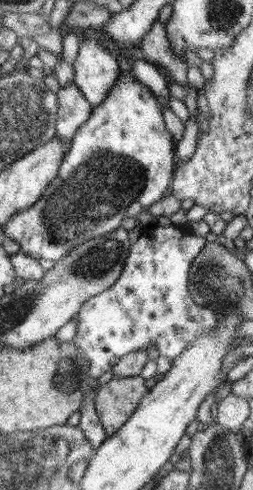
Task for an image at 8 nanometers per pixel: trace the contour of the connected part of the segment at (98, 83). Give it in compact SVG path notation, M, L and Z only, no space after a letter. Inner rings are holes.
M85 38L79 44L78 56L73 63L74 69L74 85L82 92L82 95L87 99L90 107L97 108L102 105L102 102L108 97L109 91L112 89L111 85L119 79L121 70L117 57L113 57L104 46L102 46L96 39Z

